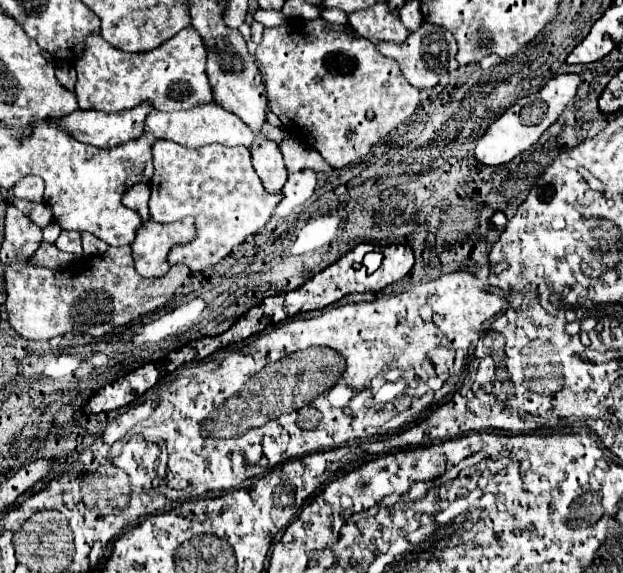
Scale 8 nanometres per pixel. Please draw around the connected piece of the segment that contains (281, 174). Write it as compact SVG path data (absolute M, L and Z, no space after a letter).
M257 138L251 148L251 156L253 156L253 166L259 178L263 180L265 188L269 192L281 192L283 184L287 182L287 170L283 166L283 158L277 144Z

